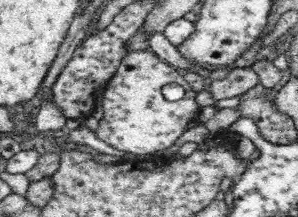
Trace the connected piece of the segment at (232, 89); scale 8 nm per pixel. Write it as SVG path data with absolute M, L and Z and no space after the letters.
M236 67L224 79L212 81L209 92L215 101L226 100L226 98L251 93L258 81L258 75L251 67Z

